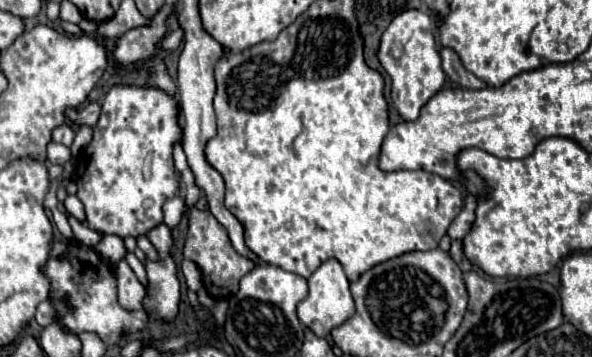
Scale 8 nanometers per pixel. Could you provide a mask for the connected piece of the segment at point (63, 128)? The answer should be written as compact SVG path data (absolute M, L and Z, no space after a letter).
M58 125L54 131L52 131L52 139L56 141L56 143L62 143L62 145L66 145L66 147L70 147L72 145L72 141L74 141L74 129L70 127L70 125Z

